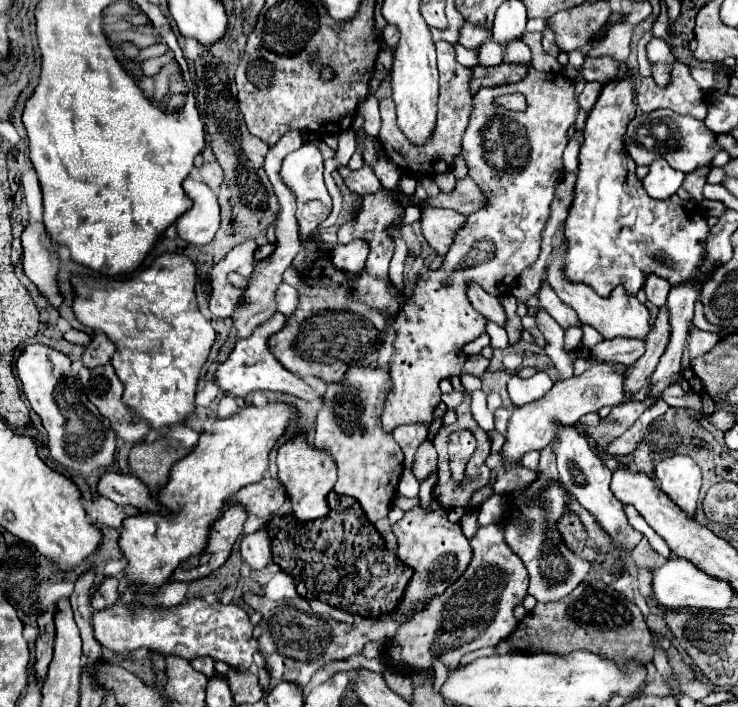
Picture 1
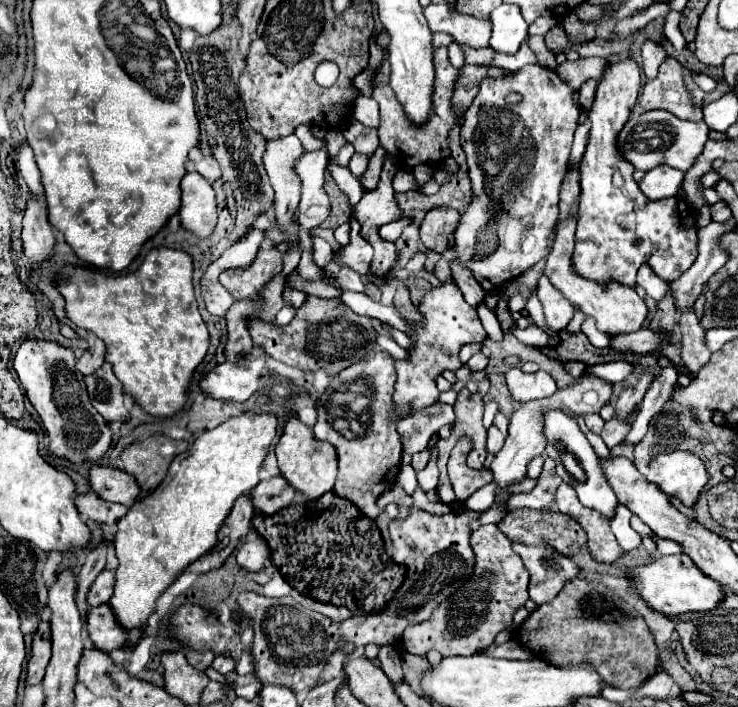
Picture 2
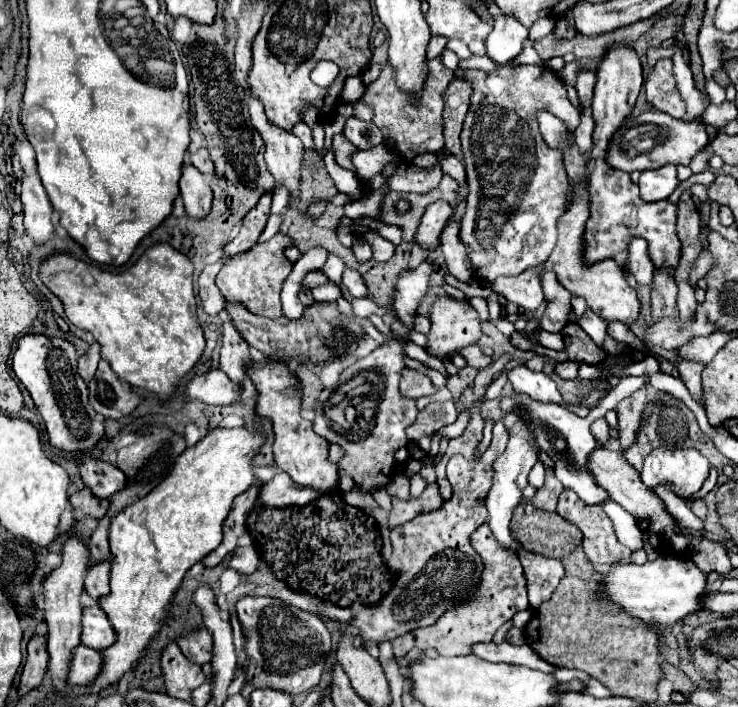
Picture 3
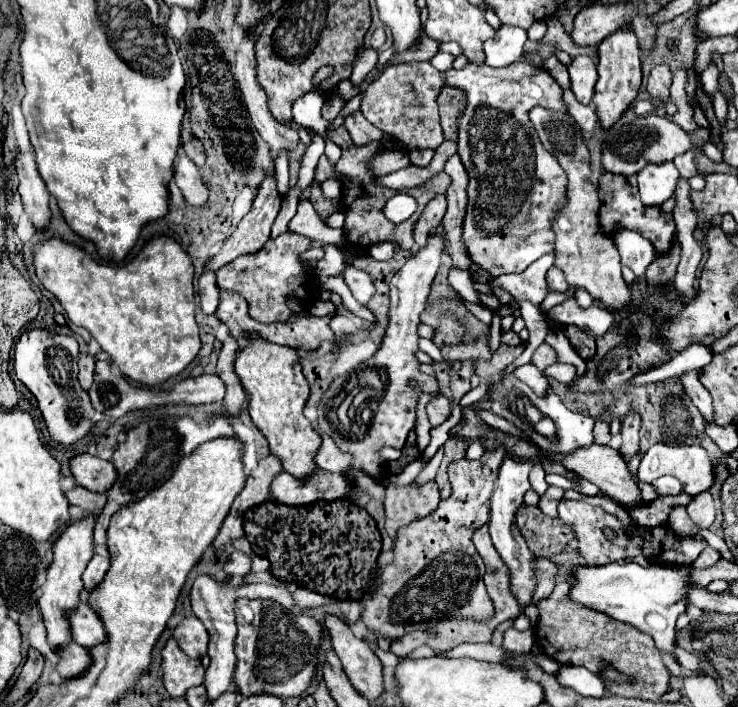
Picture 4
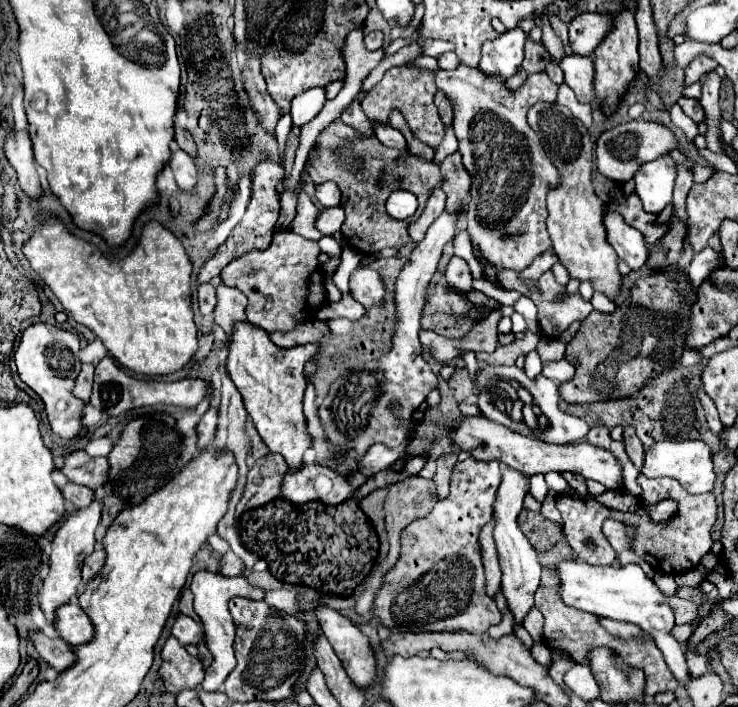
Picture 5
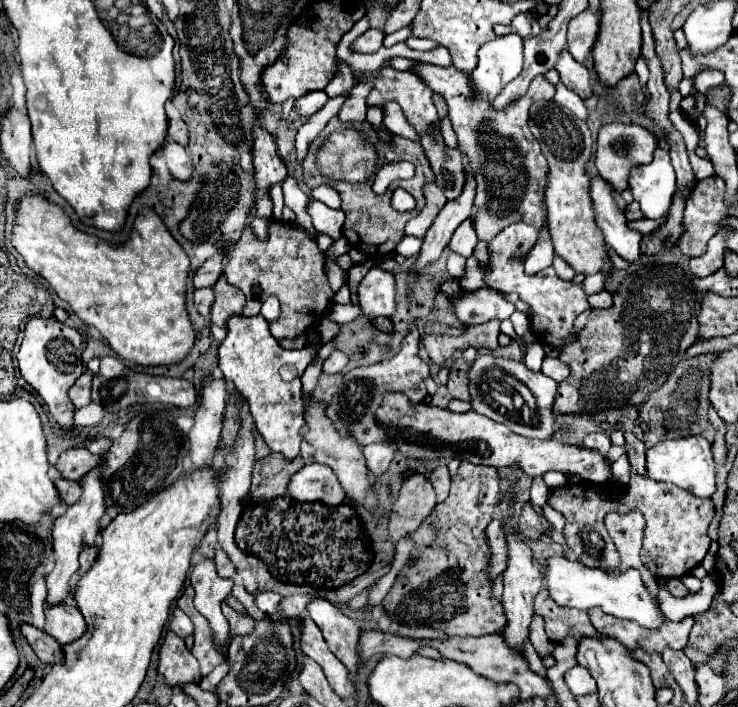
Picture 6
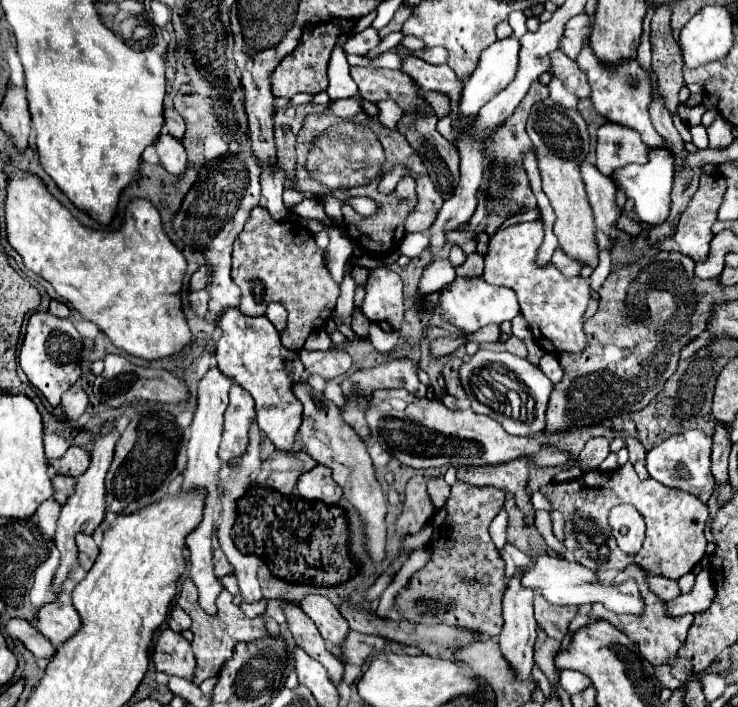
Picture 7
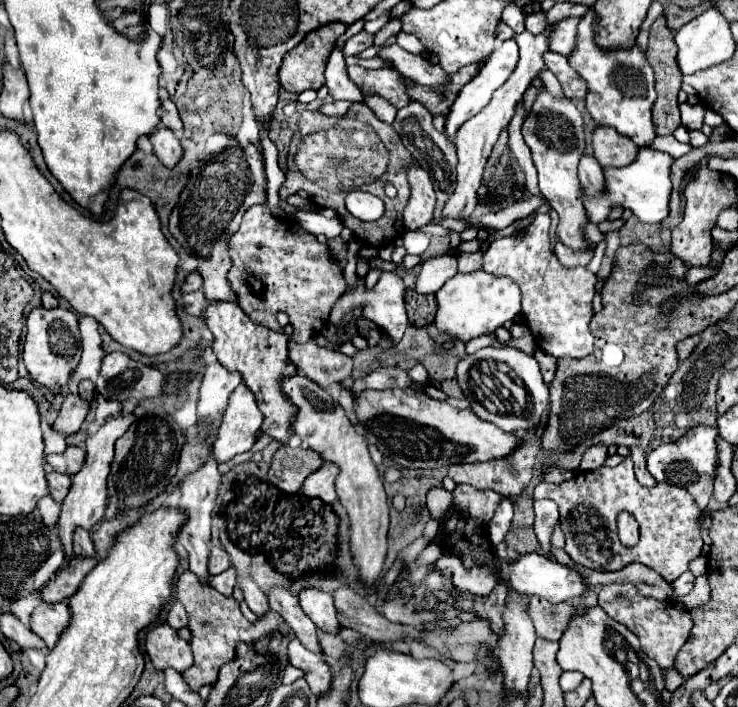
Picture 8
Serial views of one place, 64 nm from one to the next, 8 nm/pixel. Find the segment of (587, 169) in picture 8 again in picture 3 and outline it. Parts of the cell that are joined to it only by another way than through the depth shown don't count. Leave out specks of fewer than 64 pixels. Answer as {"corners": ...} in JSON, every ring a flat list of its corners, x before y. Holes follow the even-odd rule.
{"corners":[[632,238,628,244,628,260,626,268,634,274,634,278,650,288,652,282,652,272,654,264,652,258,648,256,648,242,644,238]]}

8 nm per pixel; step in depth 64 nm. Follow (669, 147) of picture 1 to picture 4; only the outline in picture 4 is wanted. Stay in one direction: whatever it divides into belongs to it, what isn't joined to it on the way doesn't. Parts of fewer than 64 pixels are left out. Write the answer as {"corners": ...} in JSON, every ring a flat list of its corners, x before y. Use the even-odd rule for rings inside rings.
{"corners":[[656,114,652,116,638,116,632,120,632,124,622,124,618,130,610,132,608,138,602,144,602,168,610,174,620,174,624,178,640,172,646,164,660,164,674,160,678,154,688,152,692,146,700,146,702,140,709,140,710,130,698,128,696,132,688,134,672,120,660,118]]}

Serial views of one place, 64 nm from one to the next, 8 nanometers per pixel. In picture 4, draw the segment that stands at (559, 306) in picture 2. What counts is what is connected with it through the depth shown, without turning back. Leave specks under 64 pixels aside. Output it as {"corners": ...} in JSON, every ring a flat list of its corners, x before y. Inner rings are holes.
{"corners":[[552,266,546,274,546,282,548,282,548,288,550,290,560,290,560,292,566,292,568,290,568,282,564,280,564,272,560,272,560,268]]}

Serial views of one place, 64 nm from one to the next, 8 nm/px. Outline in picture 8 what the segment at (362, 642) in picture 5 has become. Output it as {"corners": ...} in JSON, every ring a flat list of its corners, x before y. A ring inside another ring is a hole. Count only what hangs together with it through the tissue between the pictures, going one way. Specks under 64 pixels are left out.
{"corners":[[302,588,298,598,302,610,310,616,310,620,314,620,318,628,322,628,324,632,336,632,340,628,332,596,328,592,322,592,318,588]]}

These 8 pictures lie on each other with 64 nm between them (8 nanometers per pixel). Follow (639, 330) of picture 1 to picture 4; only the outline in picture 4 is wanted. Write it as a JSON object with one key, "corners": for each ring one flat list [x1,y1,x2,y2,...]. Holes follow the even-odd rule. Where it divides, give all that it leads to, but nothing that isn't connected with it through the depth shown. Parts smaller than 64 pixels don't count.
{"corners":[[536,106,530,112,530,120,540,136,540,142,564,168,568,176,566,204,552,218,552,232,556,234,556,266,566,274,566,282,576,288,586,288,592,298,598,298,608,308,620,308,630,300,630,290,620,272,620,256,612,240,606,238,600,228,600,196,590,182,590,150,588,144,574,122,566,112,552,112,548,108]]}

